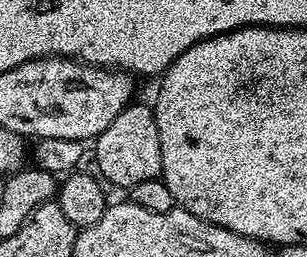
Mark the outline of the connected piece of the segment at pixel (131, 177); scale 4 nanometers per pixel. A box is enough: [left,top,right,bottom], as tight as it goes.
[92,104,162,188]

